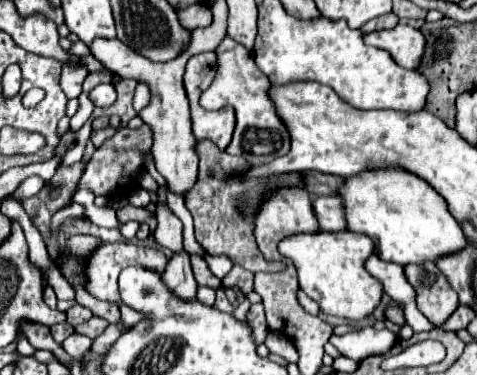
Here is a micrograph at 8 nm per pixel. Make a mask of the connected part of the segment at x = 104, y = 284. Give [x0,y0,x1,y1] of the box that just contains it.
[84,242,168,326]

